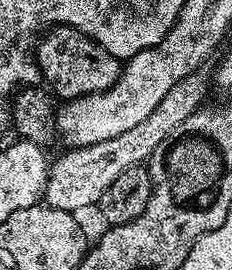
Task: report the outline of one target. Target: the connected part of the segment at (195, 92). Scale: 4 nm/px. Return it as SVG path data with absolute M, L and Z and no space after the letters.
M201 68L195 73L191 73L177 87L157 103L157 111L149 115L149 119L137 123L137 127L132 127L130 131L124 131L121 135L116 135L113 139L105 139L105 143L93 143L89 147L68 148L67 153L63 153L59 158L50 162L47 170L47 186L43 188L42 200L53 209L60 209L66 213L78 214L79 209L87 209L98 206L101 195L105 195L105 187L134 165L143 165L157 151L157 146L164 139L169 139L189 115L193 115L204 104L207 97L207 85L212 84L213 77L206 68Z

